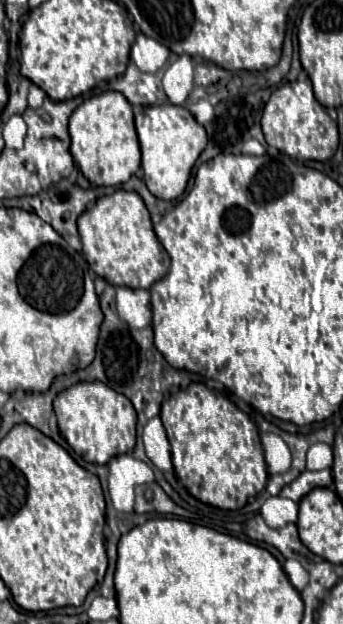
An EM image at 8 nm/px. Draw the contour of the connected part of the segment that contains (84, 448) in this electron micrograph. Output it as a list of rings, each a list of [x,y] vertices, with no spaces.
[[[79,381],[59,391],[53,399],[53,411],[61,435],[83,461],[105,465],[117,453],[131,453],[135,447],[137,413],[131,401],[101,381]]]

